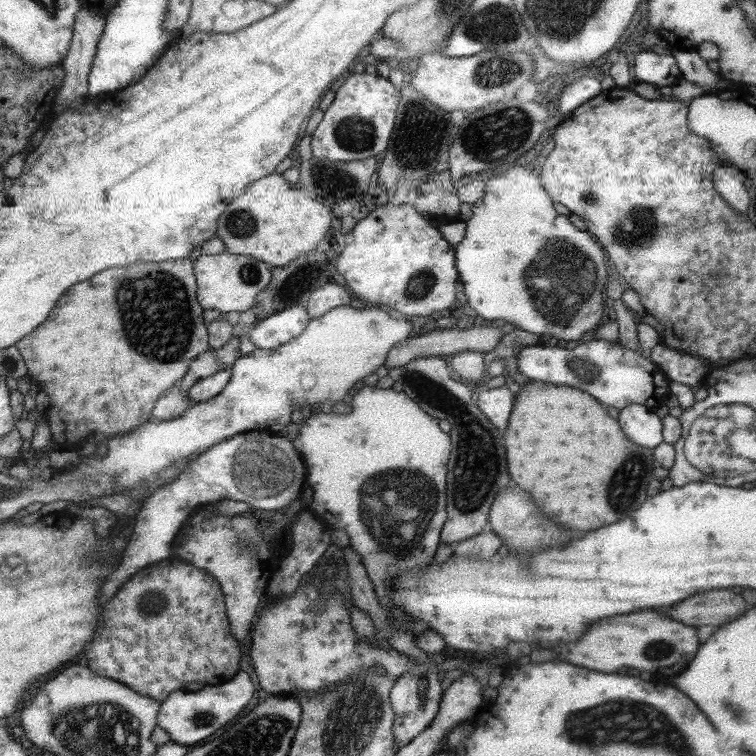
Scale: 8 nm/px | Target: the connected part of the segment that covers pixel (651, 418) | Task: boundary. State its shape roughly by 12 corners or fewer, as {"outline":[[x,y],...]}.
{"outline":[[640,404],[619,409],[621,430],[635,444],[654,449],[663,422]]}

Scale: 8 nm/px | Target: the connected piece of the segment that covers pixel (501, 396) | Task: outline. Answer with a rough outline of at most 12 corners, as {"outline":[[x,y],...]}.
{"outline":[[505,387],[480,391],[477,408],[505,430],[515,392]]}

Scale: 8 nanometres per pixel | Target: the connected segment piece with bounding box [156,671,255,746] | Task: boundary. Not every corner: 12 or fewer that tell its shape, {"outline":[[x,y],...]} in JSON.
{"outline":[[244,671],[199,692],[173,692],[157,727],[191,746],[245,708]]}

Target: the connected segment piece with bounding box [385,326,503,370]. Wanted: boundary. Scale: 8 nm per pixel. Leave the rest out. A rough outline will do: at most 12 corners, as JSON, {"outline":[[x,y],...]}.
{"outline":[[489,326],[400,339],[385,368],[419,357],[487,353],[503,334]]}

